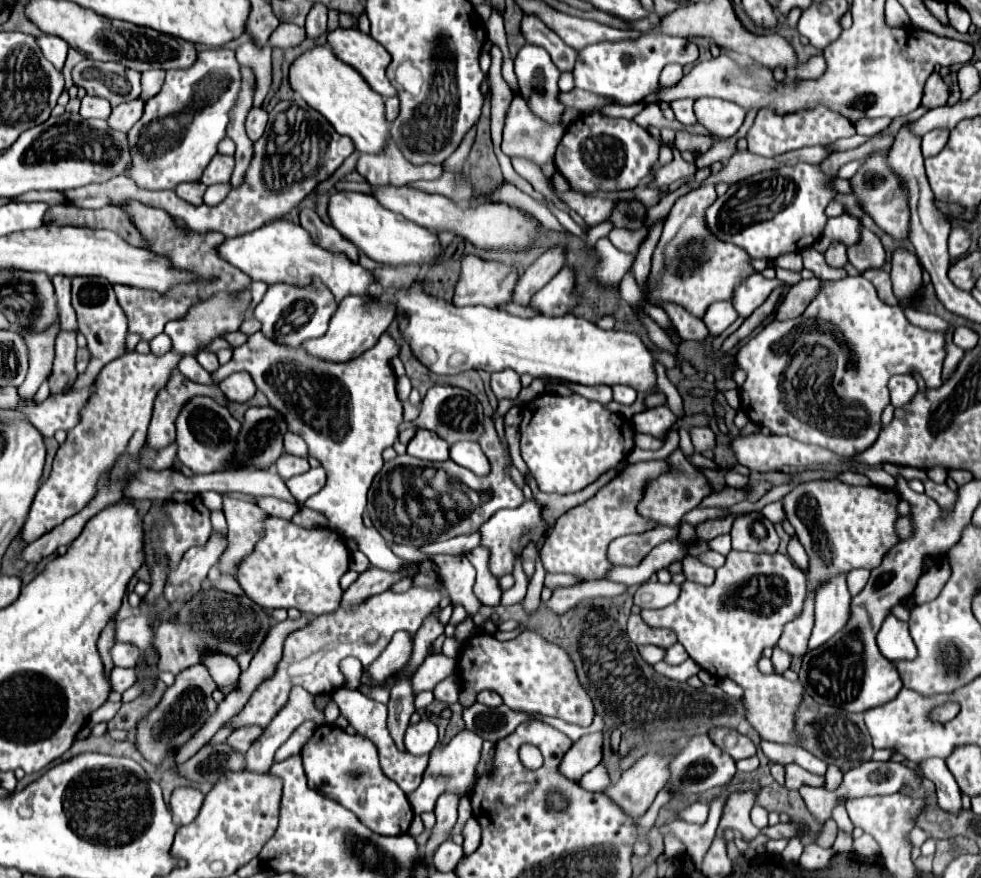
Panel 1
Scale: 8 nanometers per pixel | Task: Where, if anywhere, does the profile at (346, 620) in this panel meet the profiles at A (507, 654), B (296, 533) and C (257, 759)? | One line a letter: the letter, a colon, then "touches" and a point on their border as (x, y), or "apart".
A: apart
B: touches (325, 613)
C: touches (287, 700)

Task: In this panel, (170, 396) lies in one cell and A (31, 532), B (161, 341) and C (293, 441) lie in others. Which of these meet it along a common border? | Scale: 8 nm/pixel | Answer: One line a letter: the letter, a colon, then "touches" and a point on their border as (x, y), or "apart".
A: touches (153, 404)
B: apart
C: apart

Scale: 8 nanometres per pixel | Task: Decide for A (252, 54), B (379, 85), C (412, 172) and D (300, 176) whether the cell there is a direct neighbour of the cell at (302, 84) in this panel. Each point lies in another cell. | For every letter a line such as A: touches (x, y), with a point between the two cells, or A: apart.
A: apart
B: touches (357, 72)
C: touches (377, 153)
D: touches (326, 120)

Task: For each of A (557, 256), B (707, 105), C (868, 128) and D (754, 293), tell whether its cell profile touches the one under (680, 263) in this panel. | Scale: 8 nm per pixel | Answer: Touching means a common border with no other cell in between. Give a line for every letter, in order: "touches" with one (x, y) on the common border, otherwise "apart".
A: apart
B: apart
C: apart
D: touches (740, 283)

